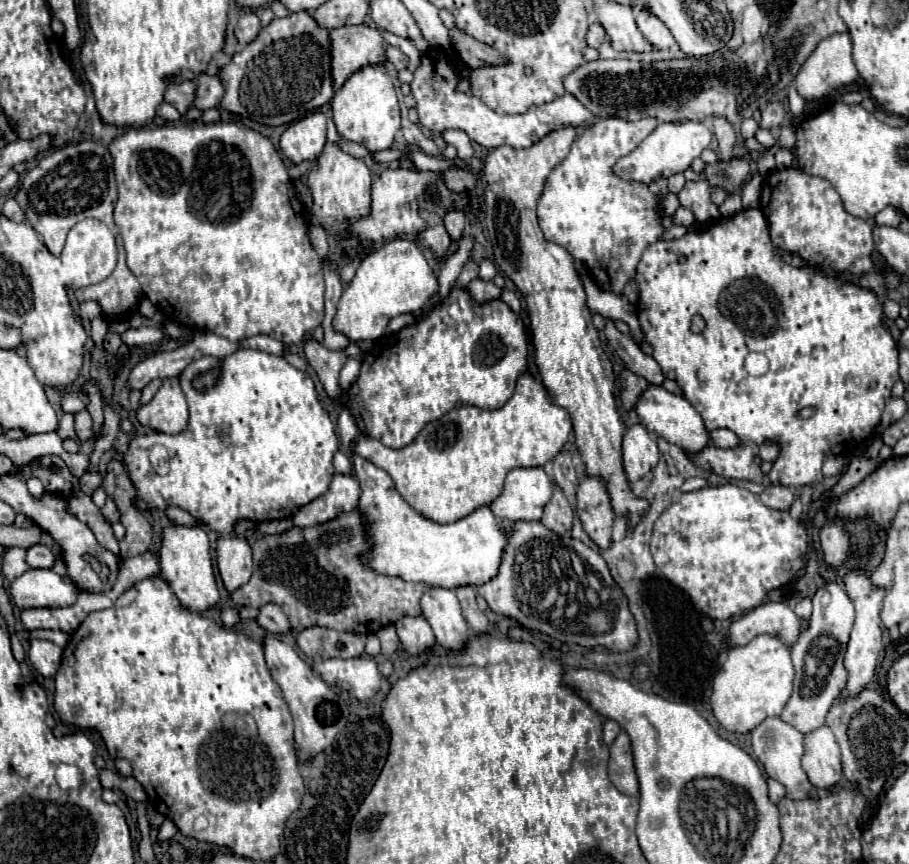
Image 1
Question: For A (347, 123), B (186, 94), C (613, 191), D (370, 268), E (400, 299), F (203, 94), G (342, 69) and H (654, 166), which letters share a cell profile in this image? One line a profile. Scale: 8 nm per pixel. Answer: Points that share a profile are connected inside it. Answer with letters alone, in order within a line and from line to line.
A
B
C
D E
F
G
H

